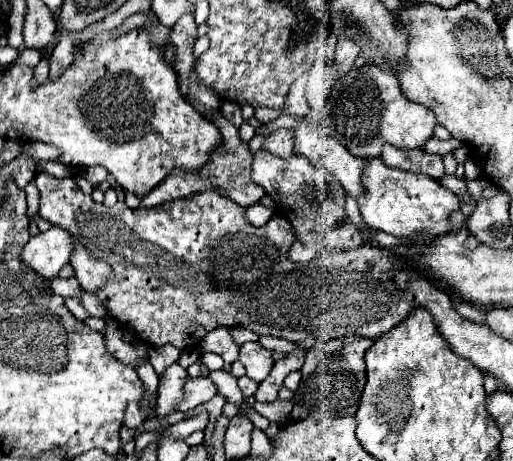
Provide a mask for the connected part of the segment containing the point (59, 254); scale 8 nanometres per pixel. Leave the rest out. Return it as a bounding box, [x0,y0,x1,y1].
[22,227,74,279]

